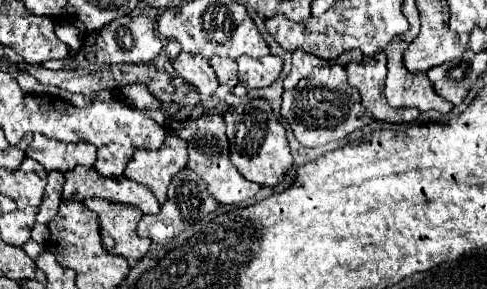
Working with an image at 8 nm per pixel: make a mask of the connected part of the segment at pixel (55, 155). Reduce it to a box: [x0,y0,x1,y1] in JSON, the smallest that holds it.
[25,134,97,172]

